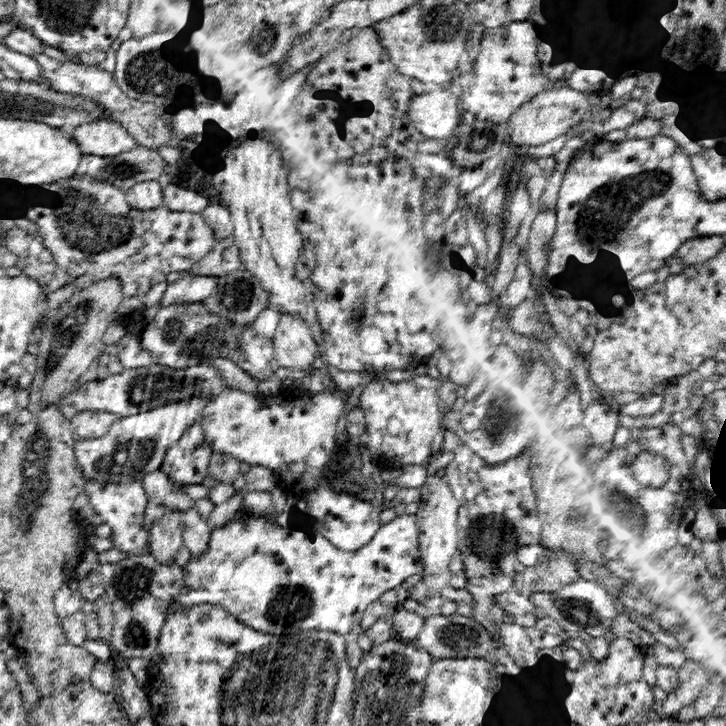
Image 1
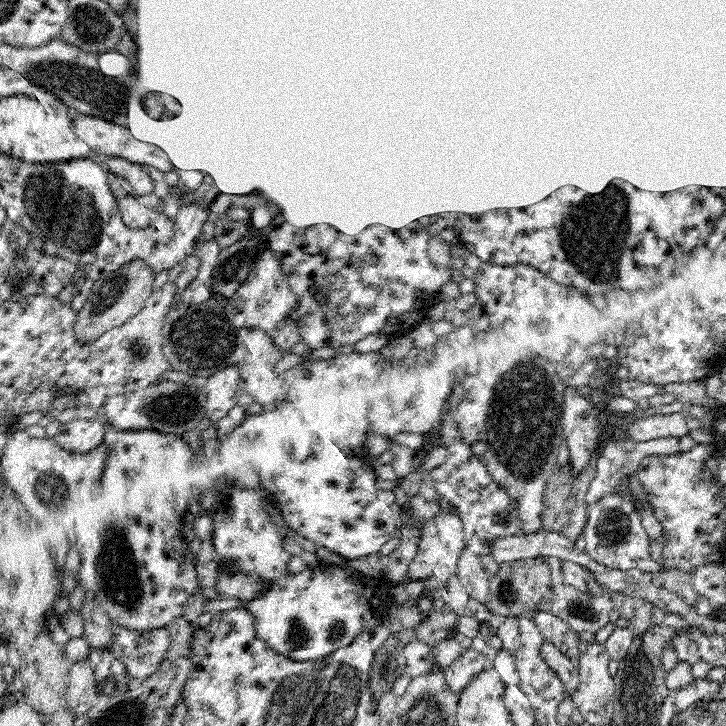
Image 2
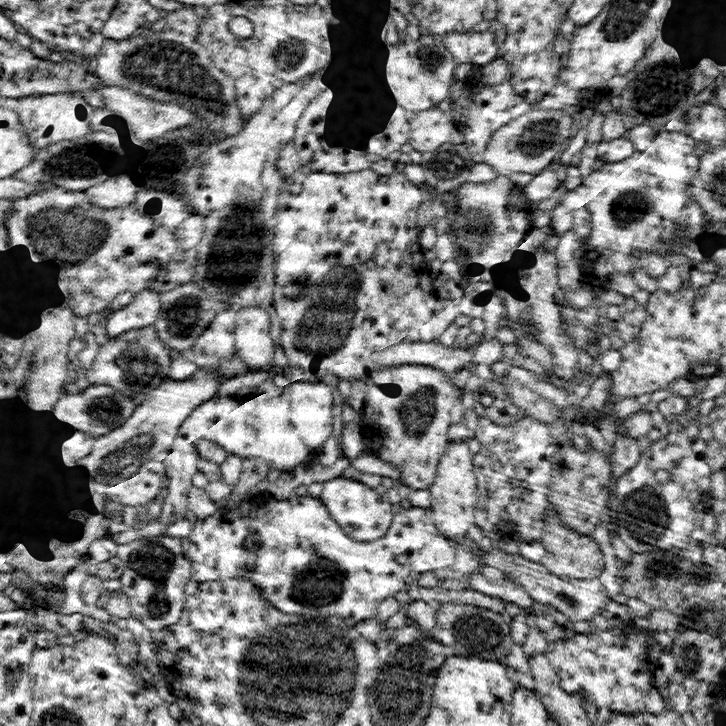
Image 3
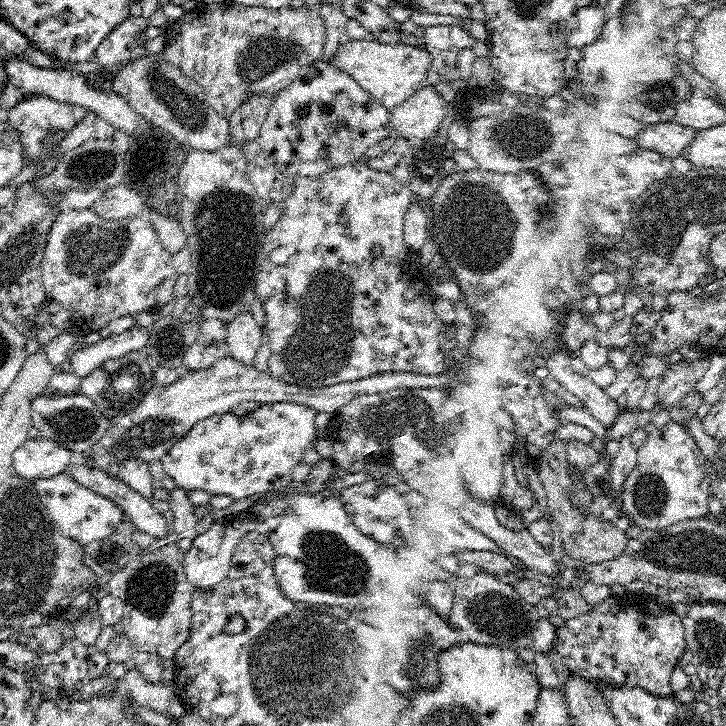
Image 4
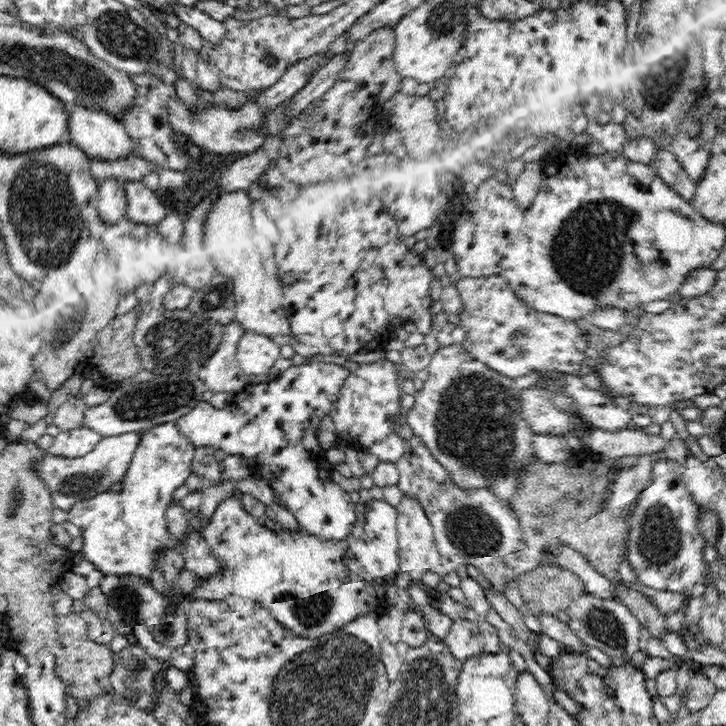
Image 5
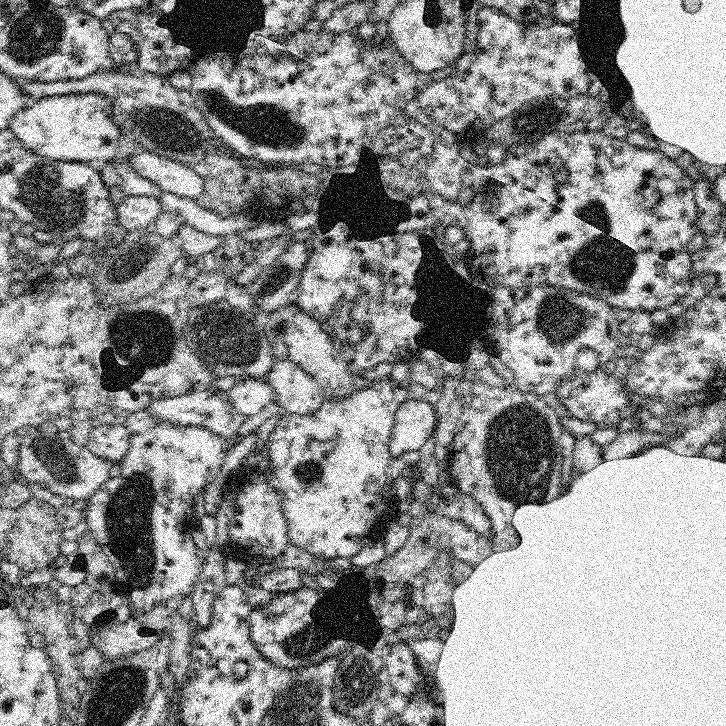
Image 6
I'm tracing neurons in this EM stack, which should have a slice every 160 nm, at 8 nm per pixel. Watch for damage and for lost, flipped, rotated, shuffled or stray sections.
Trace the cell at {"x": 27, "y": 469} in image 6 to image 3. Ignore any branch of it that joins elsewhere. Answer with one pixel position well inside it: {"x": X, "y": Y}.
{"x": 116, "y": 458}

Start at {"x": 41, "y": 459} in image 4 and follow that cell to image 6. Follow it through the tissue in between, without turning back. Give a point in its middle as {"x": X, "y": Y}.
{"x": 110, "y": 442}

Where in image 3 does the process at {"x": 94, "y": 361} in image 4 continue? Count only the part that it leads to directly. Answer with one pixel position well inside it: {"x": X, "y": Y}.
{"x": 144, "y": 310}

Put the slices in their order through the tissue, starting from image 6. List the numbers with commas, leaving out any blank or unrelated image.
6, 2, 5, 1, 3, 4

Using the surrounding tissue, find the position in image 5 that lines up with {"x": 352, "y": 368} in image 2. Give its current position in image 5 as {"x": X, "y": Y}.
{"x": 336, "y": 372}

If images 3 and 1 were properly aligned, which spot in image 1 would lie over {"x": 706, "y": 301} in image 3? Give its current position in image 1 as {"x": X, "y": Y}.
{"x": 678, "y": 298}

